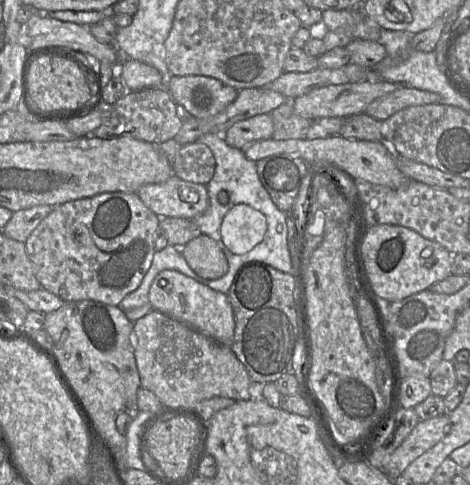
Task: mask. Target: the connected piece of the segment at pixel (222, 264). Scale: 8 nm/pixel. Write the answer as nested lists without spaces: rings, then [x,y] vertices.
[[[200,235],[181,247],[189,267],[201,278],[217,280],[228,271],[227,258],[217,242],[207,235]]]

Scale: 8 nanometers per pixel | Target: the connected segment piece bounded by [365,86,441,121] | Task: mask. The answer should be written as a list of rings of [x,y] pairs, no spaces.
[[[402,86],[375,99],[366,108],[365,113],[384,121],[404,108],[428,104],[441,104],[441,96],[431,91]]]

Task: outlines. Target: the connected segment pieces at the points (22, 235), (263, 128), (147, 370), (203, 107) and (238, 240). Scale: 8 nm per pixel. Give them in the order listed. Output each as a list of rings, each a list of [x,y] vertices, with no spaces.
[[[38,205],[14,212],[2,234],[13,240],[25,243],[33,230],[58,205]]]
[[[261,114],[235,123],[222,136],[227,145],[242,149],[252,143],[272,138],[273,132],[271,115]]]
[[[153,310],[133,323],[134,355],[140,375],[141,388],[153,392],[165,406],[195,407],[213,397],[250,400],[251,379],[231,347],[217,343],[193,328]]]
[[[173,76],[168,92],[191,116],[208,118],[223,111],[237,97],[239,91],[208,76]]]
[[[246,204],[235,205],[221,225],[222,240],[236,255],[248,253],[264,239],[266,233],[264,214]]]

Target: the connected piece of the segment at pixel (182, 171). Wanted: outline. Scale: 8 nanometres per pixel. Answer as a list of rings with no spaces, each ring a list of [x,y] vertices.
[[[194,142],[181,147],[172,161],[172,167],[180,179],[207,185],[214,176],[216,161],[207,145]]]

